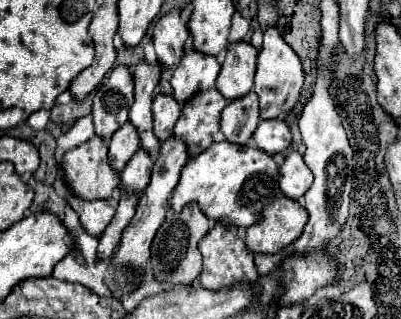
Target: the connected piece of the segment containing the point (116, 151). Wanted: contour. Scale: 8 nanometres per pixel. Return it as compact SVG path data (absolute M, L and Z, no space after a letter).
M127 122L125 126L121 126L121 128L113 134L113 138L111 138L111 142L109 142L109 164L111 164L111 168L113 168L115 172L121 172L121 170L127 166L129 158L131 158L139 148L141 148L141 146L139 146L137 130L135 130L135 126L133 126L131 122Z

